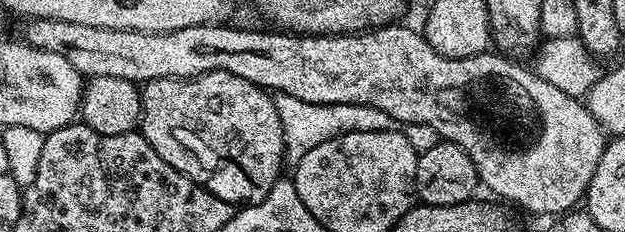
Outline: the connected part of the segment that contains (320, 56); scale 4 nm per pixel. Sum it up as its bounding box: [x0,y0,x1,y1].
[23,18,606,216]

